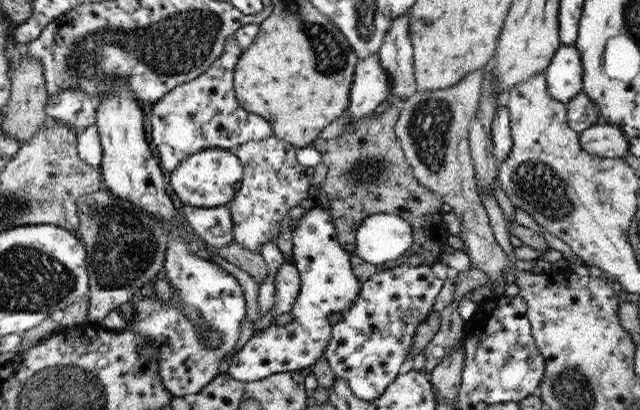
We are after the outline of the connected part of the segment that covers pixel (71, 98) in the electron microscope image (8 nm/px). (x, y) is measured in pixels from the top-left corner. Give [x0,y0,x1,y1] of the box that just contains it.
[45,87,96,134]

